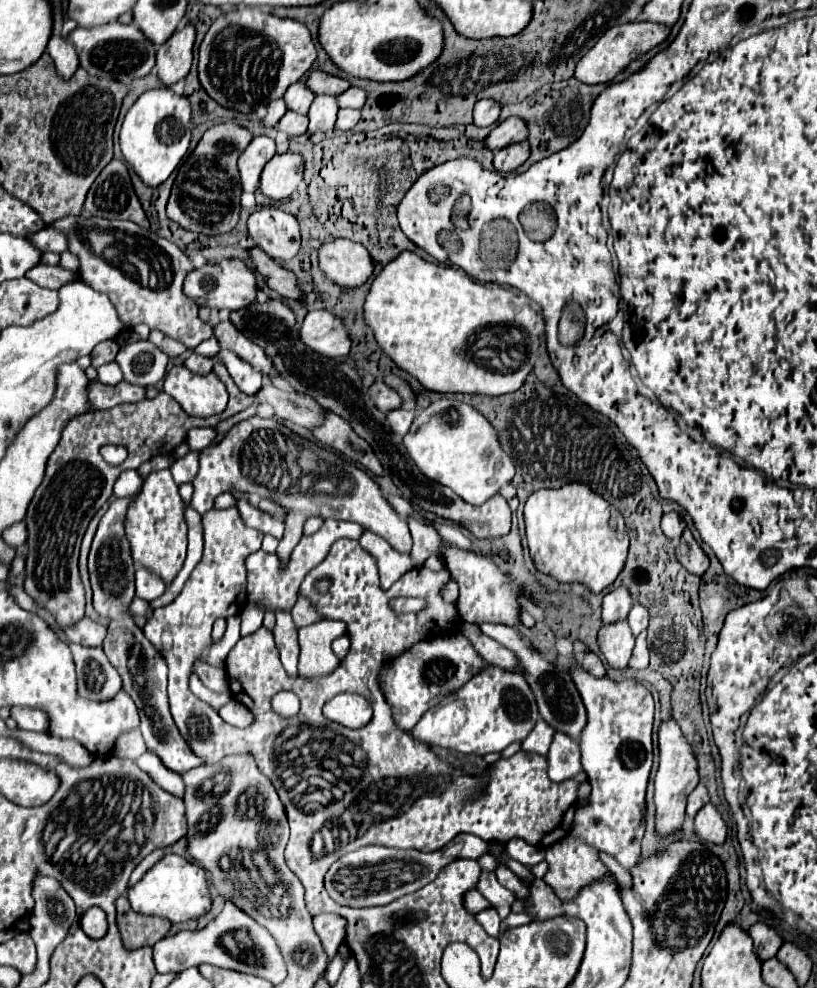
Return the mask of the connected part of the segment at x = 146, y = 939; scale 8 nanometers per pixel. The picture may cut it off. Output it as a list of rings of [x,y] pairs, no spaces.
[[[120,896],[116,900],[116,910],[118,910],[116,922],[118,922],[118,930],[122,934],[122,942],[126,950],[154,946],[170,930],[170,920],[158,918],[158,916],[142,916],[134,912],[126,896]]]

